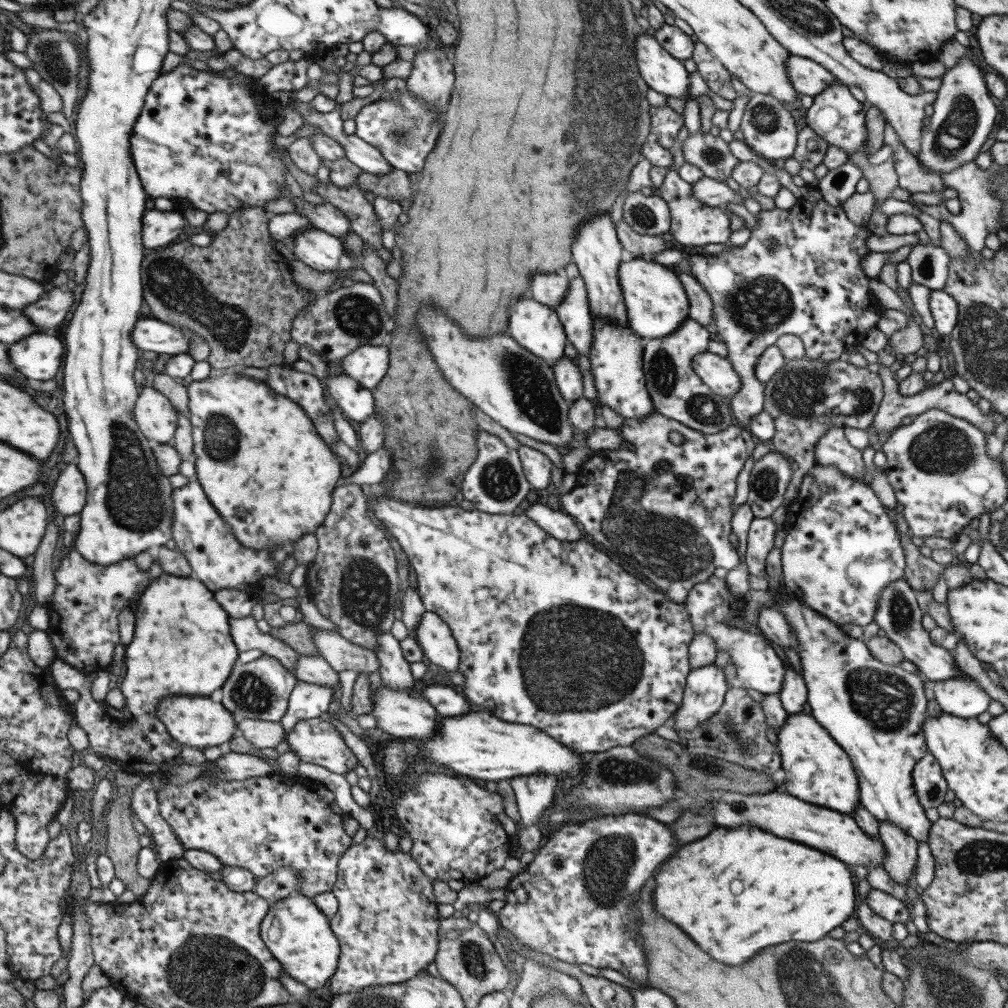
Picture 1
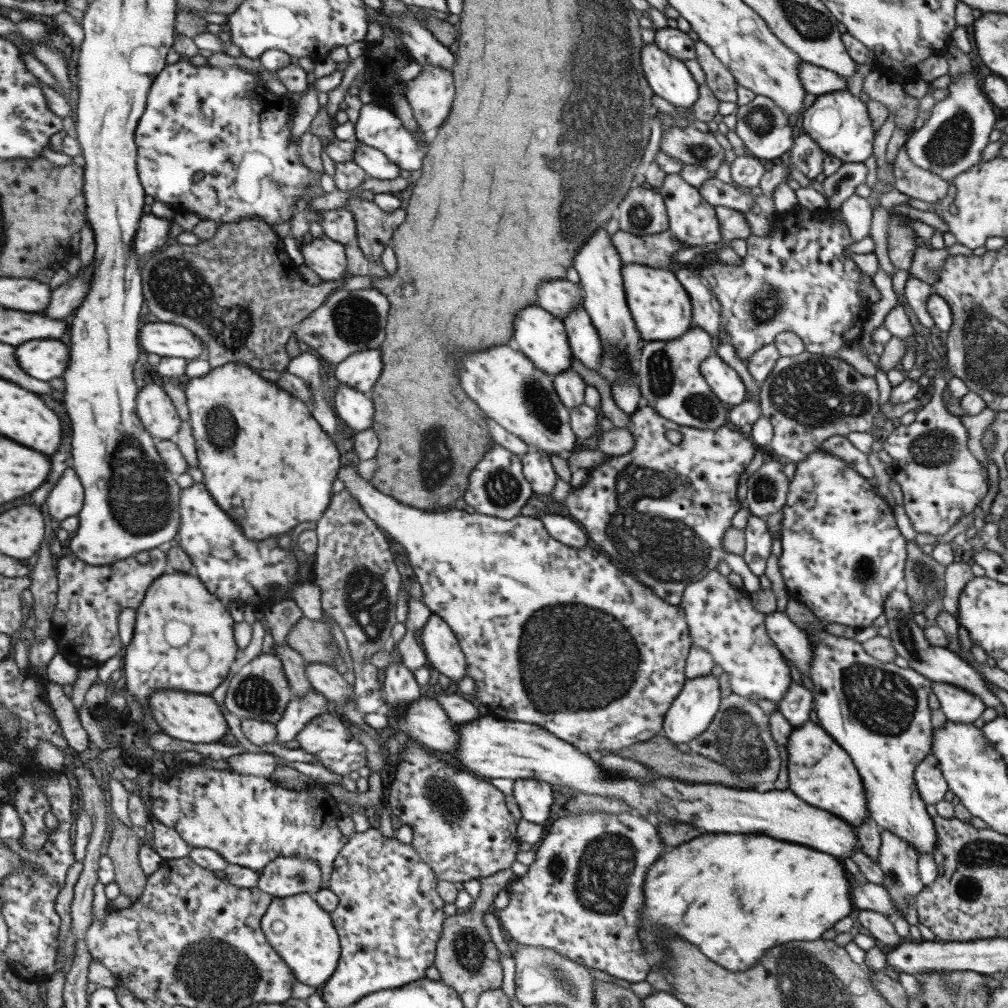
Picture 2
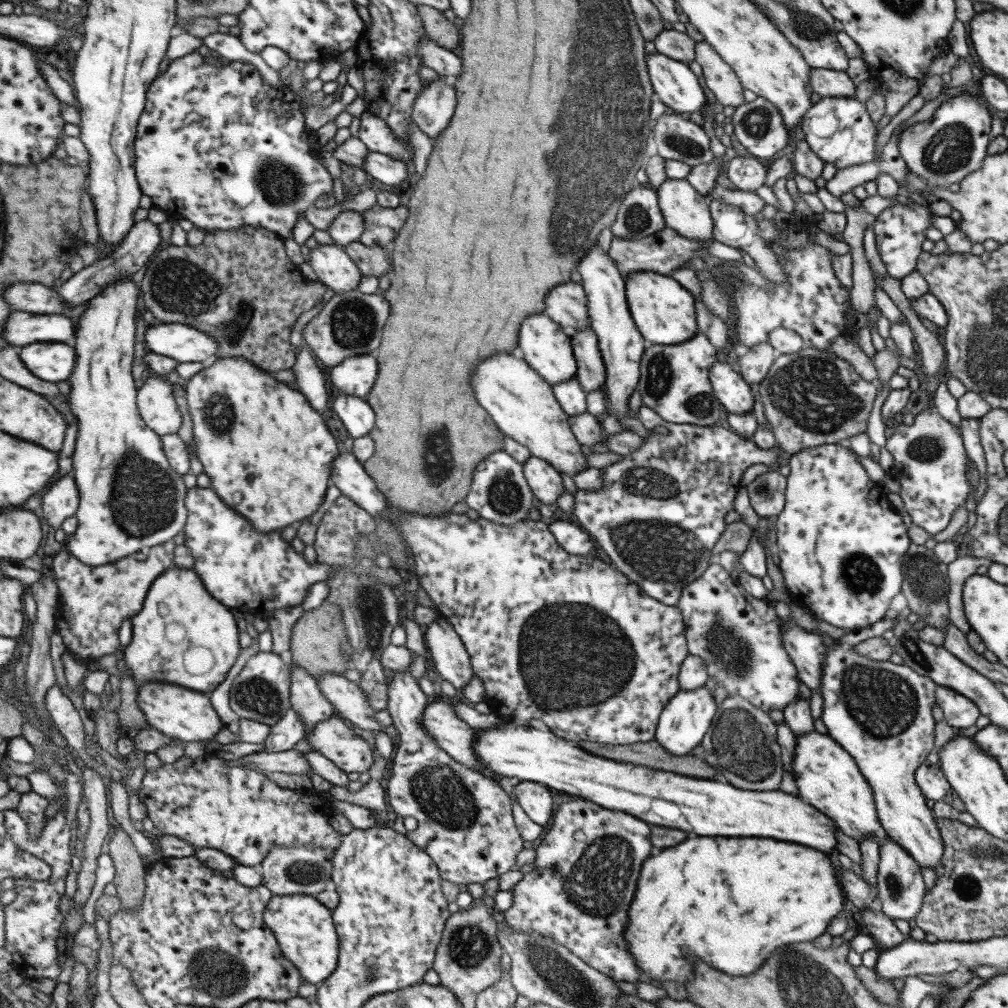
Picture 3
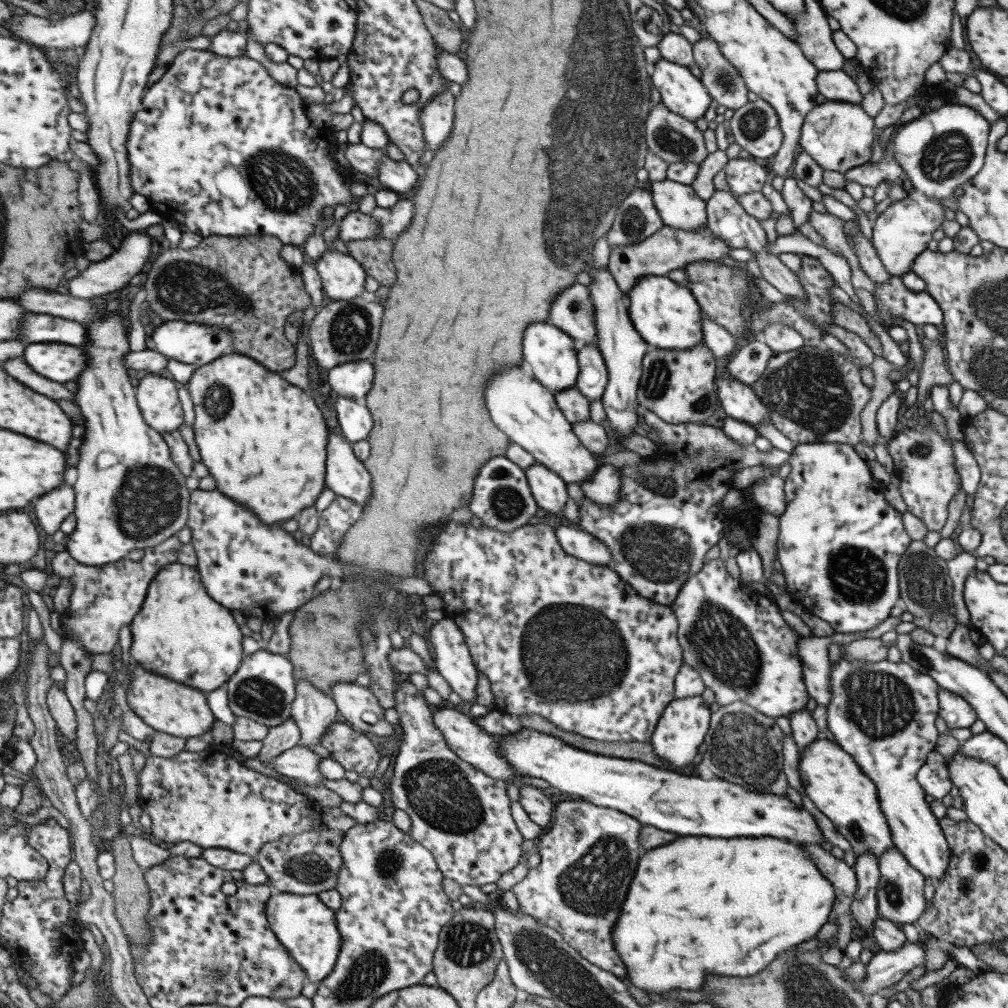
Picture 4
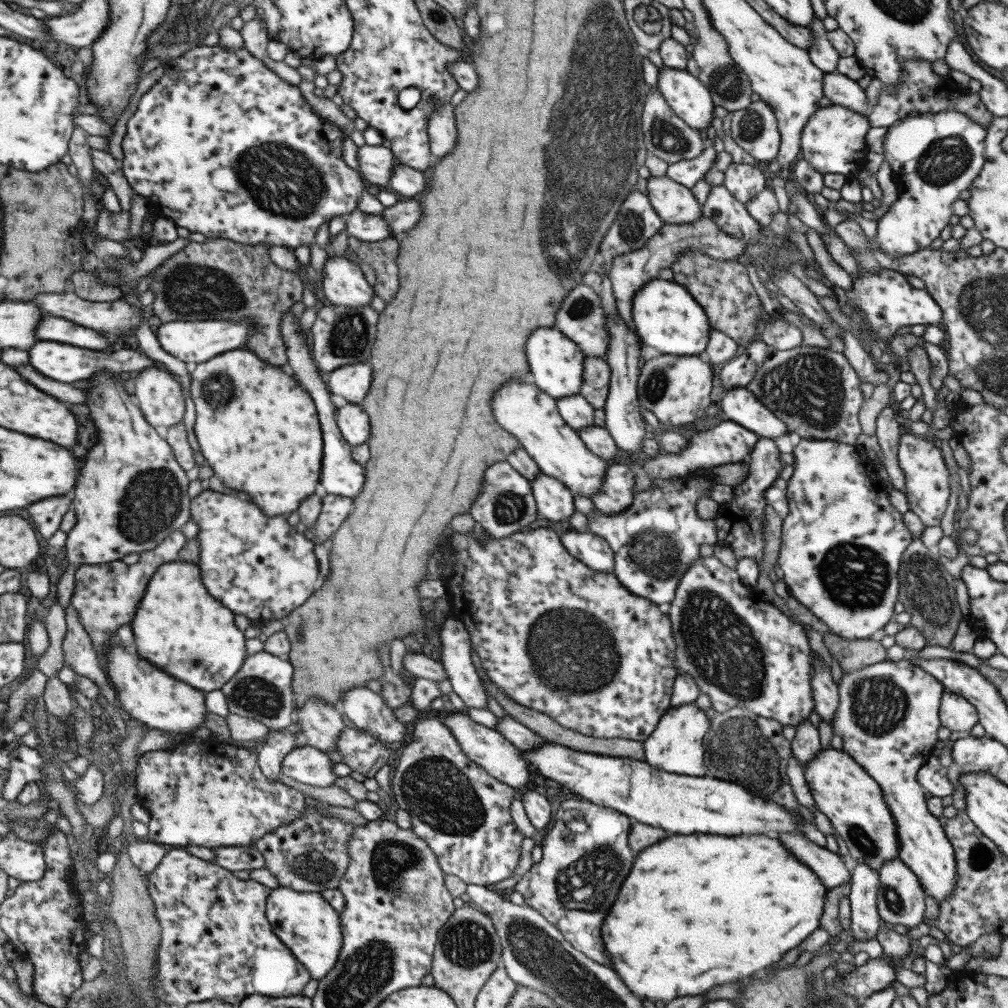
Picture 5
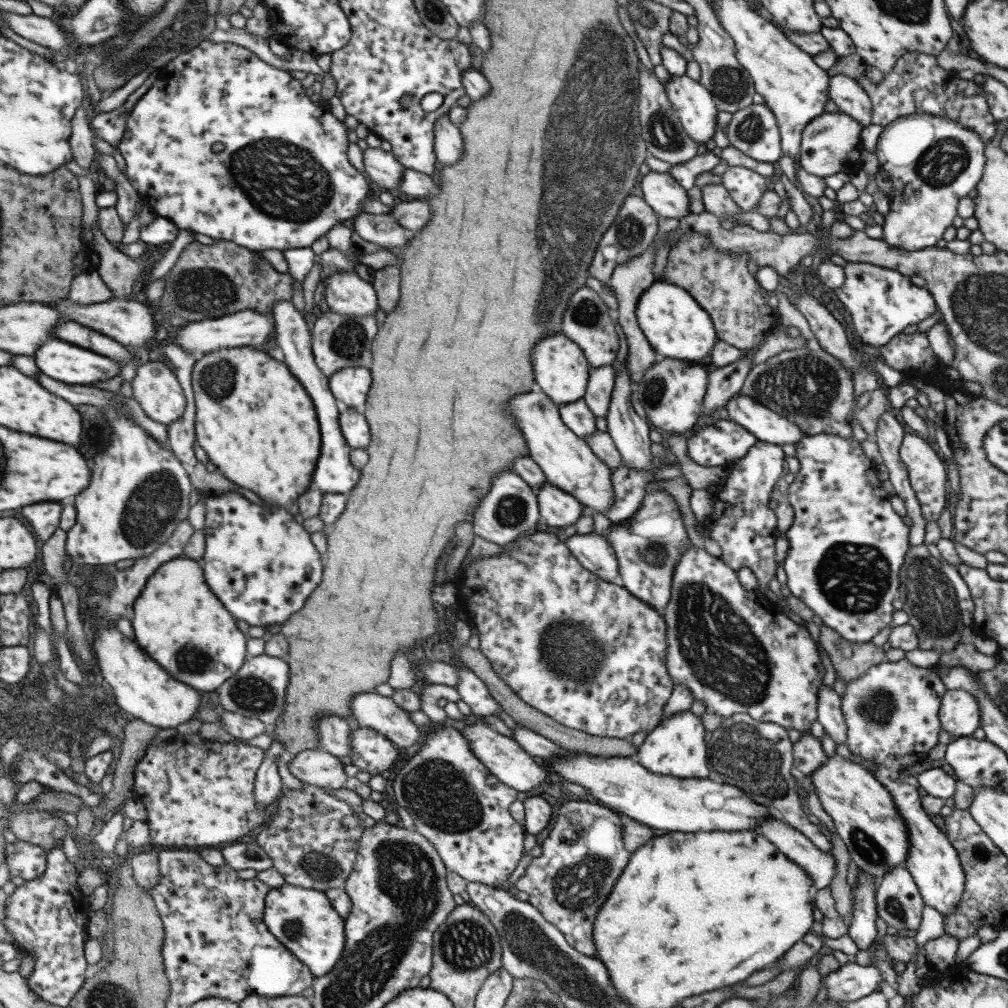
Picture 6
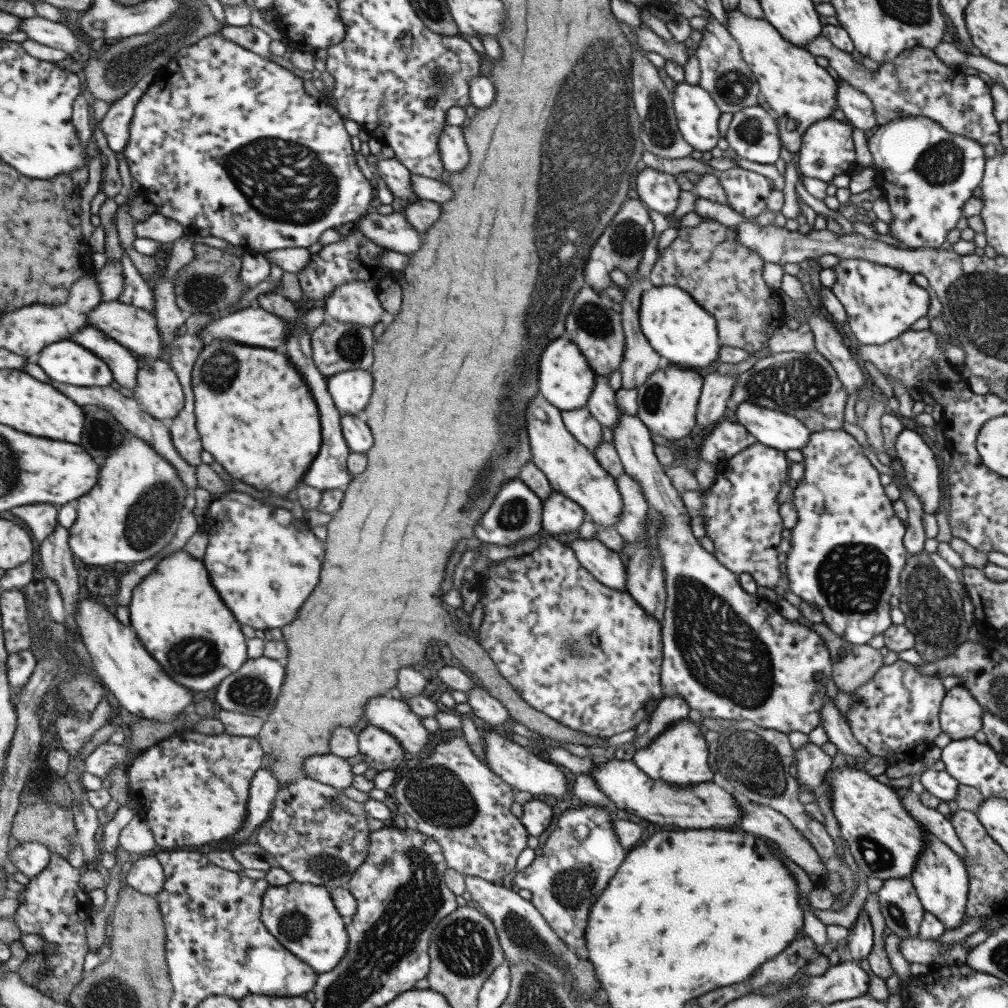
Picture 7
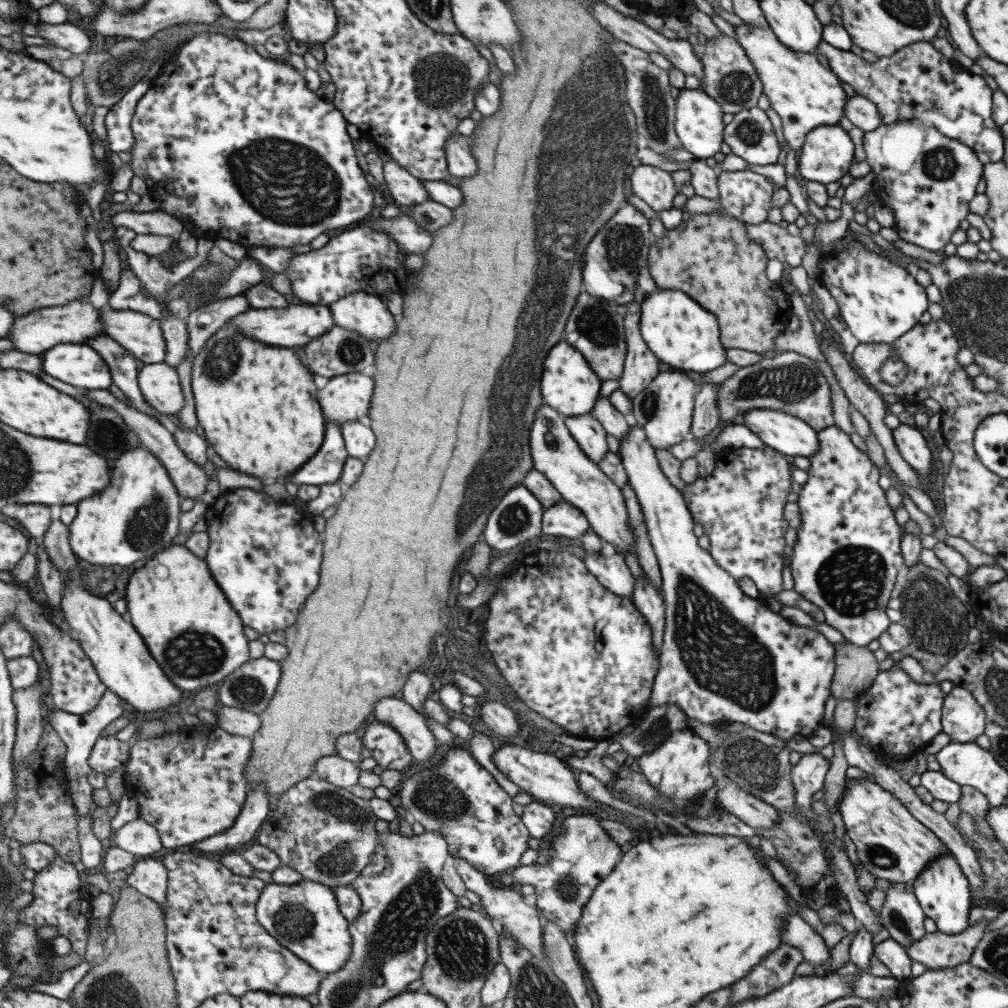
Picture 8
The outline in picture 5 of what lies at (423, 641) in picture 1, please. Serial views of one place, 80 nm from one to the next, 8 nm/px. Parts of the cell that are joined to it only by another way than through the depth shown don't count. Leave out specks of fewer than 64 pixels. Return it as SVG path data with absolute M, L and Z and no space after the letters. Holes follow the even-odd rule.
M448 617L437 631L440 663L447 675L450 690L468 708L486 707L486 694L471 662L470 644L465 626L455 617Z

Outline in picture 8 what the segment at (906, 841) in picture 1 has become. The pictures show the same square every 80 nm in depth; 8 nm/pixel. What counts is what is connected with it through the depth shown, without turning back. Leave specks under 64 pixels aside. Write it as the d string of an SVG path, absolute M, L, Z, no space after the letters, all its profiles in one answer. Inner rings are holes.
M890 883L885 891L885 899L880 909L880 921L887 929L889 937L901 946L908 947L925 934L922 925L925 917L913 893L904 889L904 883Z

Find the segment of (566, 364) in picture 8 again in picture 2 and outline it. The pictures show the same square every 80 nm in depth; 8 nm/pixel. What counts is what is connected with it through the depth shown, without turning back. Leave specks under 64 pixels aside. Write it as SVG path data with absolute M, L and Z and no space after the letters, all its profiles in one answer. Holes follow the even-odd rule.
M538 305L529 306L517 312L517 316L513 318L513 340L515 340L514 347L546 375L553 377L558 372L570 368L573 356L563 323Z

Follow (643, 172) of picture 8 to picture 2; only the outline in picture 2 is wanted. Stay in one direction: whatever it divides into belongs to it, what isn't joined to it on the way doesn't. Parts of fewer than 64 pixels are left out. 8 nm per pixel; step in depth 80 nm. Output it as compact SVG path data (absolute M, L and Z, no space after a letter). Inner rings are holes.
M678 174L665 175L662 183L654 189L663 200L669 232L677 240L685 242L688 246L715 244L722 240L715 210L701 199L698 189L687 184Z

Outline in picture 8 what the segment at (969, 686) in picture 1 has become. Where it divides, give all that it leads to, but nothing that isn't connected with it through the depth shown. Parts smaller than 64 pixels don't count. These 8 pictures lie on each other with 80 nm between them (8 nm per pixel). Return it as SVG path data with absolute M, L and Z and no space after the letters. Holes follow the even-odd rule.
M954 686L948 694L944 694L940 729L951 741L974 741L984 733L986 721L981 705L967 690Z

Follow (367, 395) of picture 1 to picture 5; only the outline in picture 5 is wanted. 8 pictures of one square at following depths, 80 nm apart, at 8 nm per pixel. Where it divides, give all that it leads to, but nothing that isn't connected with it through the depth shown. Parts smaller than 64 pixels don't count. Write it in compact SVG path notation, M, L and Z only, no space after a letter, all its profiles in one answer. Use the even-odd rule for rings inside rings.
M346 402L336 408L334 419L347 444L355 446L365 443L369 438L368 414L360 405Z

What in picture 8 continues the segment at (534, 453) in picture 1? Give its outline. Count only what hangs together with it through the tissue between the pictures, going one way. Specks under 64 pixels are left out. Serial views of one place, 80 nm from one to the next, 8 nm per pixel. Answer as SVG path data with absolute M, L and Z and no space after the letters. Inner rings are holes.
M565 500L544 509L542 514L541 534L547 534L547 536L581 539L581 535L589 527L587 519L578 508Z

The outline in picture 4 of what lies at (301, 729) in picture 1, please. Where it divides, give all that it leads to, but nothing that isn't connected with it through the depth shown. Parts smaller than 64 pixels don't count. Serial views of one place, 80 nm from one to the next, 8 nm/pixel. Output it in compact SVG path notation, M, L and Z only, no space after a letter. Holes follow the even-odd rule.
M341 719L325 729L320 738L320 745L341 768L353 770L359 777L369 779L379 762L379 751L369 738Z

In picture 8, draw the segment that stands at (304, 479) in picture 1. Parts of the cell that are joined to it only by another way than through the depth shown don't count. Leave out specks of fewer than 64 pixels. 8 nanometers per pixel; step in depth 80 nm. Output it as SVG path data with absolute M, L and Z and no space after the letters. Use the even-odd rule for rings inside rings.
M234 326L218 328L192 360L190 389L194 398L195 422L201 426L204 439L229 469L259 478L264 483L285 482L286 478L321 446L324 416L317 406L311 372L303 366L296 348L277 347L251 341Z

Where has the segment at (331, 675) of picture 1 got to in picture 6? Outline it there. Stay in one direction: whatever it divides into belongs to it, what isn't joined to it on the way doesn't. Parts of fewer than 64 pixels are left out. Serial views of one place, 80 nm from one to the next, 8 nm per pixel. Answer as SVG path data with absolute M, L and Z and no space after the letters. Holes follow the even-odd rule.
M376 692L357 693L348 708L359 727L374 730L395 747L407 748L419 742L417 725L389 697Z

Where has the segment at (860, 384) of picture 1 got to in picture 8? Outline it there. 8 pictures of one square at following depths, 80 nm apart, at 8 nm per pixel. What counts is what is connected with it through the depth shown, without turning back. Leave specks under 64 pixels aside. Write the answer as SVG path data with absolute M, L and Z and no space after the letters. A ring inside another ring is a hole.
M795 352L765 355L763 360L758 363L737 368L729 378L718 384L716 401L720 420L728 424L733 424L730 422L731 418L739 416L743 411L767 409L796 416L799 420L804 420L816 431L833 425L833 418L831 417L831 414L833 414L833 410L831 409L831 394L829 393L829 382L827 382L827 378L819 370L817 362Z

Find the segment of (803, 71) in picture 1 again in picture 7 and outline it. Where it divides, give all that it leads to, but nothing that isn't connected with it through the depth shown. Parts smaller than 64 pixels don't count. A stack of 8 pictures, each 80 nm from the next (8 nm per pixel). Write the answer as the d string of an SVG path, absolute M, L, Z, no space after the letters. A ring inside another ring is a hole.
M841 79L837 82L837 107L855 129L867 131L877 125L869 98Z

